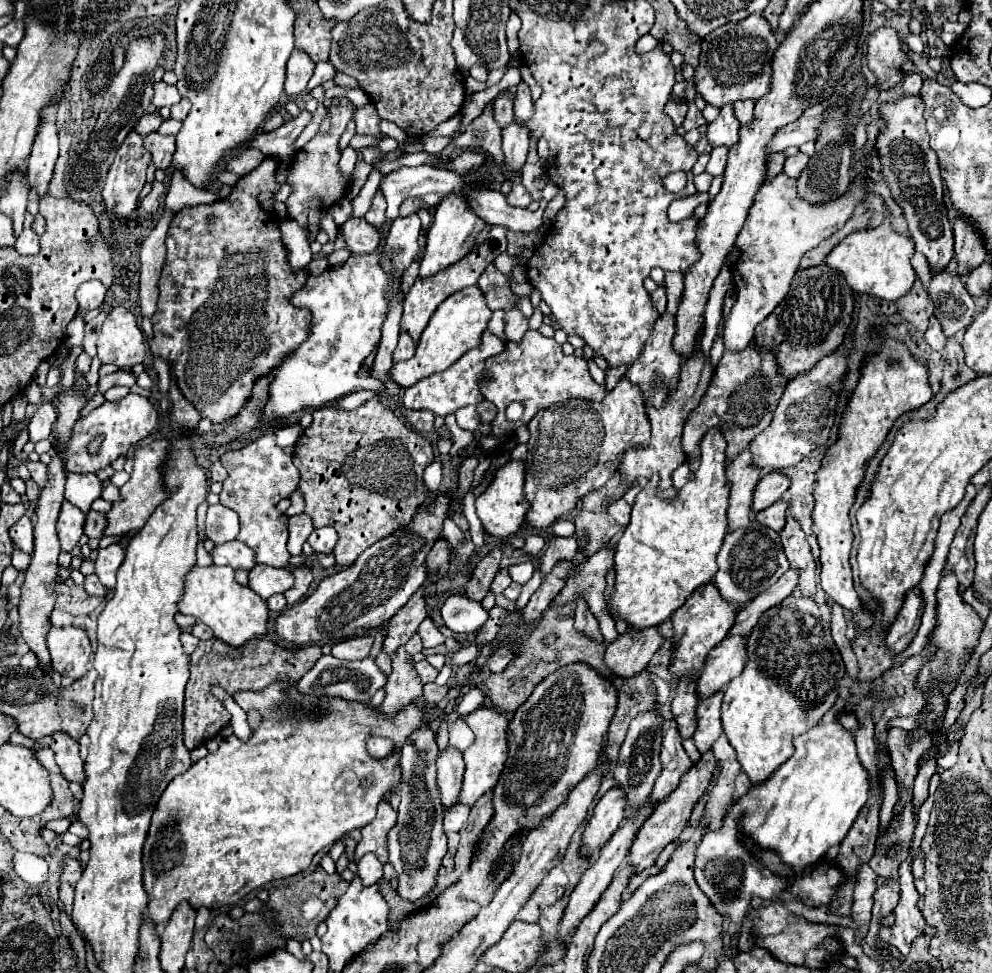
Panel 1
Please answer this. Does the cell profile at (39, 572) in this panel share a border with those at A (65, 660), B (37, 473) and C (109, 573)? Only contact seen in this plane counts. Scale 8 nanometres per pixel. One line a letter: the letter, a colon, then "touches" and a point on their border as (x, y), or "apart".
A: touches (48, 649)
B: touches (47, 477)
C: apart

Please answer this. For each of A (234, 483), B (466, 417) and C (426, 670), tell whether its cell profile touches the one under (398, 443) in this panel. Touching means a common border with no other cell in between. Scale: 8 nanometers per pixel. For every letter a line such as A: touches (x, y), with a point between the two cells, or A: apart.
A: touches (298, 470)
B: apart
C: apart

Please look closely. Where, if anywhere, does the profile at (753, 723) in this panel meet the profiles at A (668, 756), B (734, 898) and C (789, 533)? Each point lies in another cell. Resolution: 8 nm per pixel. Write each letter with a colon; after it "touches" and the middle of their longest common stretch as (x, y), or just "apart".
A: apart
B: touches (790, 757)
C: touches (804, 595)

